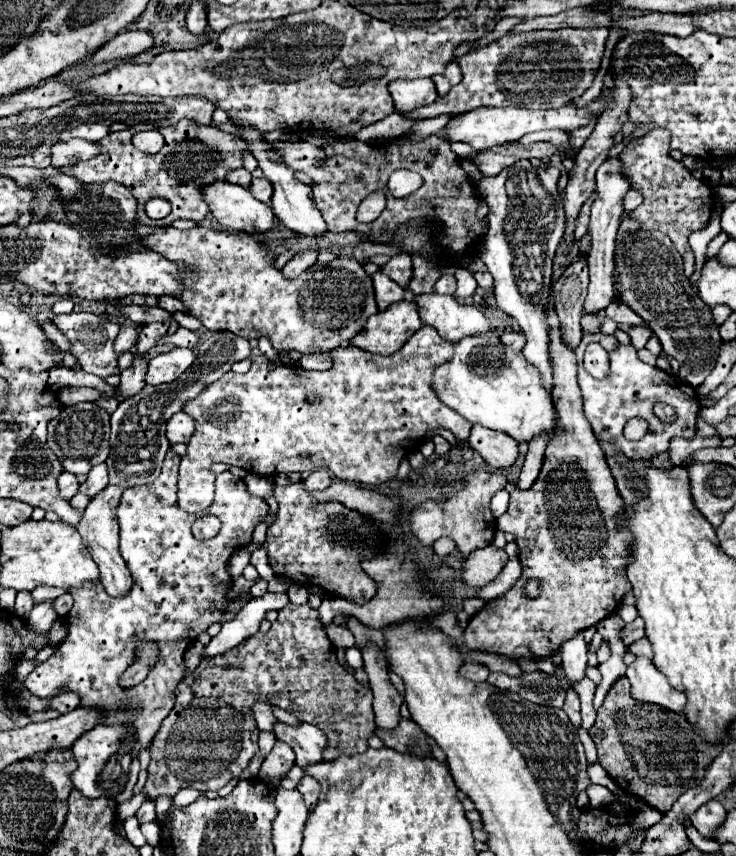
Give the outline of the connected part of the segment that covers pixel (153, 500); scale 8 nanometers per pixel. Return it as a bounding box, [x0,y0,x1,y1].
[24,450,268,748]

